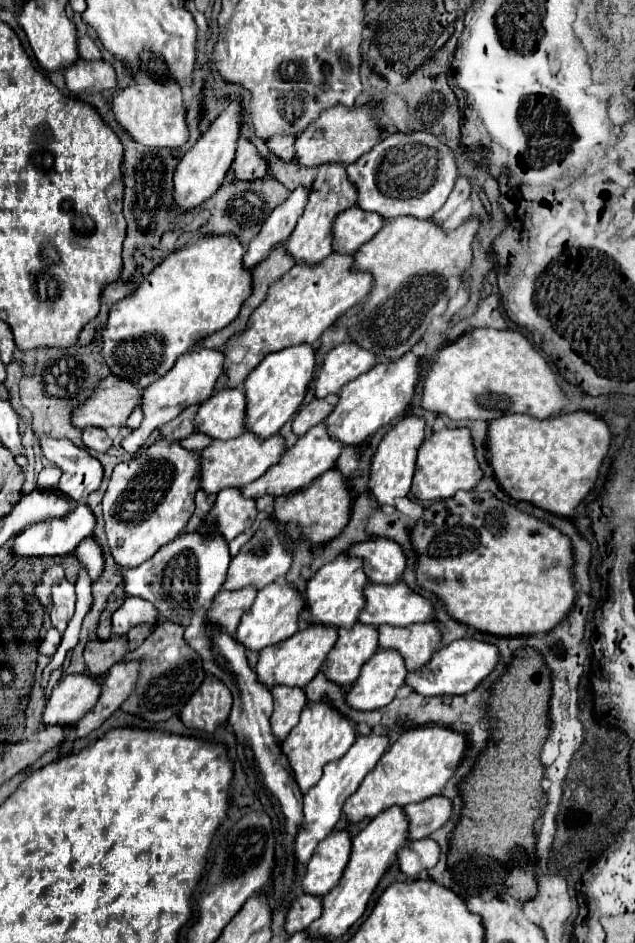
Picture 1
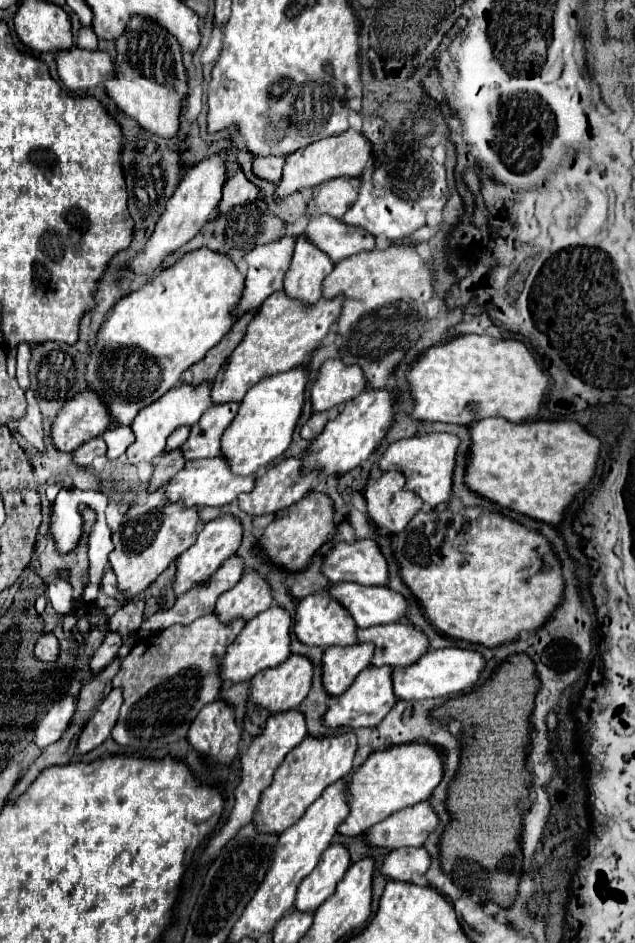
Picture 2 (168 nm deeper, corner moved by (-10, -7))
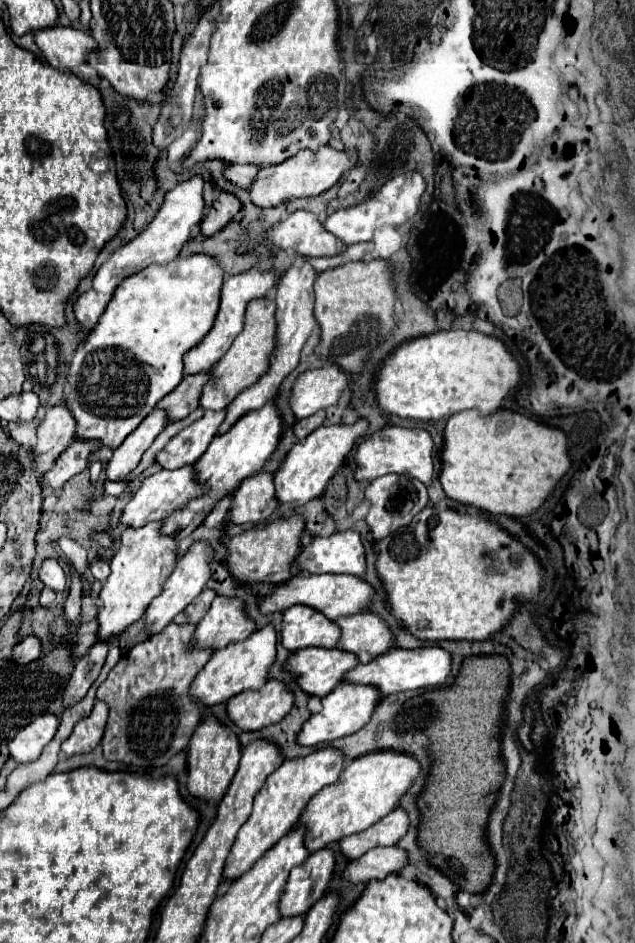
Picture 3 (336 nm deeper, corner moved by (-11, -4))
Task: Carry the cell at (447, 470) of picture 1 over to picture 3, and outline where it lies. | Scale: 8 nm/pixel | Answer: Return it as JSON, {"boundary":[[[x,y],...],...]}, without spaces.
{"boundary":[[[387,425],[381,431],[373,433],[357,447],[357,481],[373,481],[387,473],[399,473],[405,477],[419,479],[423,485],[431,485],[433,481],[433,437],[425,429],[403,429],[397,425]]]}

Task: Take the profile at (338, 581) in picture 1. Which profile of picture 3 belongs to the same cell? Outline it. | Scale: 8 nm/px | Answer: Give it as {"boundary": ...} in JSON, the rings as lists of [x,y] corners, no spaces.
{"boundary":[[[293,605],[285,609],[281,643],[289,651],[303,647],[335,647],[341,637],[341,627],[327,619],[321,611],[307,605]]]}

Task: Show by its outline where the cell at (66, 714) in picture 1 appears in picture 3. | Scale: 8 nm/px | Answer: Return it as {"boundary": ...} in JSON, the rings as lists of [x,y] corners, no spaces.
{"boundary":[[[53,713],[39,715],[33,723],[23,727],[15,735],[15,739],[9,743],[9,755],[19,763],[37,759],[39,751],[53,739],[57,727],[59,727],[57,715],[53,715]]]}

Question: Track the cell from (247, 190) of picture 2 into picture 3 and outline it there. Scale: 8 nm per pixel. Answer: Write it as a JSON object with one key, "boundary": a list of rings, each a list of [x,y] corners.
{"boundary":[[[223,191],[211,205],[209,213],[205,215],[203,223],[201,223],[201,233],[205,237],[217,233],[219,229],[223,229],[237,213],[241,211],[241,201],[237,199],[237,195]]]}

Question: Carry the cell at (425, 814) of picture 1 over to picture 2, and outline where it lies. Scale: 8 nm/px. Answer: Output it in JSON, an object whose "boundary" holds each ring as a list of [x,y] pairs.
{"boundary":[[[420,802],[418,806],[398,810],[384,822],[372,826],[364,842],[374,848],[402,848],[402,846],[422,846],[428,834],[438,826],[438,816],[430,808],[428,802]]]}

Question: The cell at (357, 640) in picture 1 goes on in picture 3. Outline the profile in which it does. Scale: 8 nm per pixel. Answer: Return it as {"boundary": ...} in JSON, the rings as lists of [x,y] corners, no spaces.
{"boundary":[[[307,647],[299,649],[289,657],[287,669],[297,675],[297,683],[309,695],[325,697],[329,695],[335,685],[343,681],[343,675],[359,665],[359,659],[341,649],[327,649],[327,647]]]}

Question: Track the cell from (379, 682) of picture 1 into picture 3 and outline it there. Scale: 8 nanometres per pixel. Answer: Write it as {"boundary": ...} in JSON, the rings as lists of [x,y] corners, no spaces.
{"boundary":[[[347,681],[339,683],[339,687],[335,687],[335,691],[331,691],[331,695],[323,697],[323,709],[319,713],[311,715],[309,721],[303,725],[303,729],[299,733],[299,743],[319,745],[319,743],[327,743],[327,741],[333,741],[333,739],[359,731],[361,727],[365,727],[369,723],[379,701],[381,701],[381,693],[373,685],[359,685],[359,683],[347,683]]]}

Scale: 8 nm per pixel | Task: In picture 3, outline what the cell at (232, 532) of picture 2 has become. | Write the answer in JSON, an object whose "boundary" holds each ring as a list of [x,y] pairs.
{"boundary":[[[195,541],[189,551],[177,561],[175,571],[171,573],[171,577],[167,579],[161,595],[157,595],[149,607],[147,607],[147,627],[153,633],[163,631],[163,627],[167,627],[175,615],[179,615],[207,585],[207,581],[211,579],[211,561],[215,557],[215,549],[209,541]]]}

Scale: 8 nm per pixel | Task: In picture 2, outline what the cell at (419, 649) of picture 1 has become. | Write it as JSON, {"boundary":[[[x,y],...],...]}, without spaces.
{"boundary":[[[412,624],[370,626],[370,630],[358,630],[356,636],[360,644],[374,644],[372,666],[410,666],[428,650],[428,638]]]}

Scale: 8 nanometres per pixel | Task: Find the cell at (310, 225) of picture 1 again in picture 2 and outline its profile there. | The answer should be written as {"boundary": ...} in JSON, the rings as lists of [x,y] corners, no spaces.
{"boundary":[[[306,238],[296,240],[294,256],[284,280],[284,292],[304,306],[312,306],[322,298],[322,280],[332,272],[334,264]]]}

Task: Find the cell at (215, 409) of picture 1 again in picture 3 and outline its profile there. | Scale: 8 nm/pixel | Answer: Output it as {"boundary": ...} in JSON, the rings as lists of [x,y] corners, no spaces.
{"boundary":[[[207,409],[205,415],[183,429],[179,435],[171,439],[171,443],[157,455],[157,463],[165,469],[179,469],[183,465],[193,465],[209,447],[213,437],[217,435],[221,423],[225,421],[227,411]]]}

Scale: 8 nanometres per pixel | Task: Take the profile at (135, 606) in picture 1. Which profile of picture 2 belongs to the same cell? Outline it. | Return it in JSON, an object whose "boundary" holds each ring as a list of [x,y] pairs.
{"boundary":[[[114,632],[106,634],[104,642],[100,644],[100,648],[94,652],[94,656],[90,660],[90,672],[92,674],[102,672],[116,658],[116,652],[118,652],[120,644],[122,644],[122,638],[118,634],[114,634]]]}

